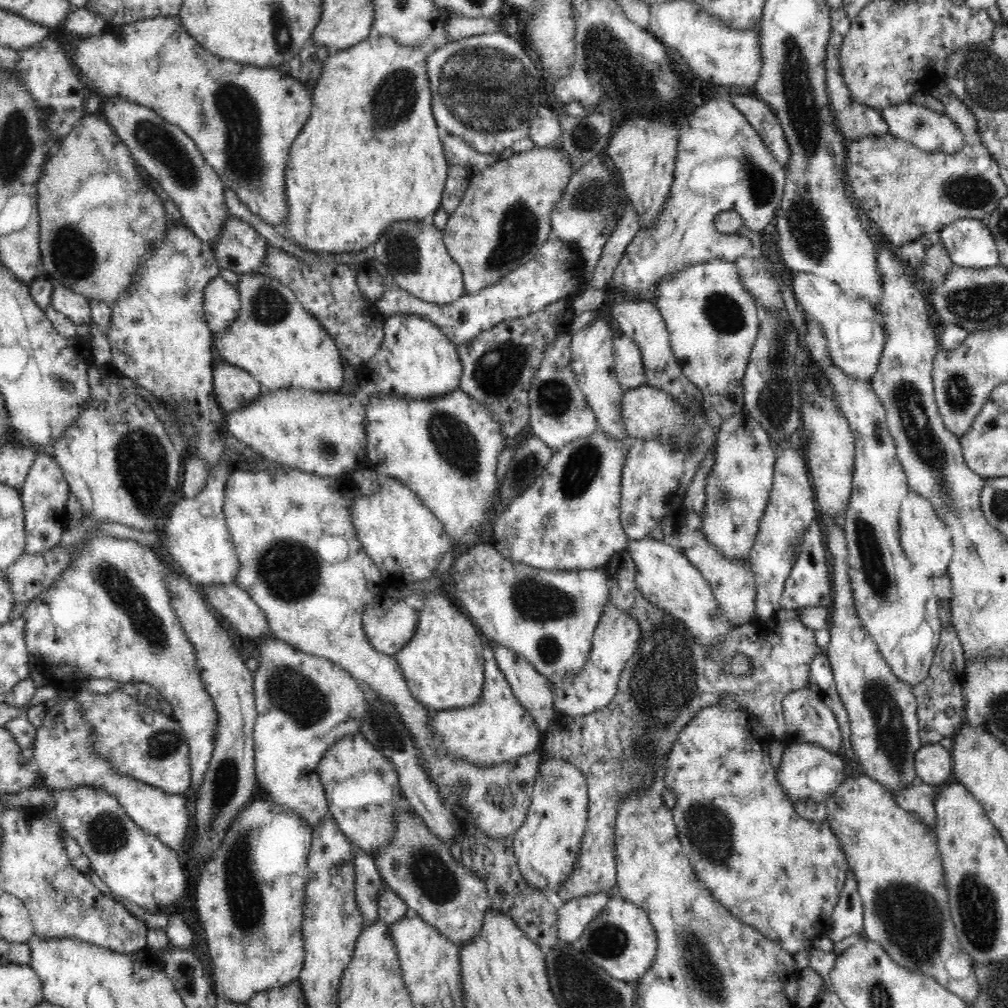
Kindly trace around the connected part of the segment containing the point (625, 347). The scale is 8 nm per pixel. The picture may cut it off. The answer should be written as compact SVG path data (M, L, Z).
M628 335L615 338L613 343L615 374L621 387L627 391L642 384L646 385L646 369L638 343Z

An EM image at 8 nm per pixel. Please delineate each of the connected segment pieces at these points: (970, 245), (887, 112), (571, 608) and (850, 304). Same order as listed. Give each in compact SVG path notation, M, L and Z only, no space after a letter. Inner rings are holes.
M968 218L955 220L941 231L941 240L954 267L985 269L999 262L994 235L984 221Z
M902 102L881 110L881 116L888 123L889 134L914 144L914 147L928 153L956 153L965 146L965 136L958 125L945 113L915 103Z
M490 543L473 547L453 562L445 589L489 640L530 662L548 679L552 690L564 673L573 675L586 664L595 630L611 598L605 566L581 571L542 570L507 560Z
M794 271L793 288L794 298L799 304L805 320L814 319L822 325L828 339L828 351L832 363L842 369L846 375L869 380L880 364L880 356L885 344L884 328L873 308L861 298L856 300L841 292L837 284L823 277L816 277L806 272Z

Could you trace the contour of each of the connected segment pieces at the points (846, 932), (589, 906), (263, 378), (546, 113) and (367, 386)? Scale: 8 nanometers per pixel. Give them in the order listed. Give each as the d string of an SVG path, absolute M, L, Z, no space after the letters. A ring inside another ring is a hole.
M851 870L846 874L846 882L838 904L832 912L831 926L826 931L832 942L844 940L852 934L859 934L864 928L864 907L859 888Z
M594 892L558 904L558 936L566 942L576 944L590 921L606 908L611 893Z
M265 272L238 275L240 312L238 318L220 334L212 336L212 344L228 364L238 366L260 383L264 390L278 391L288 388L310 389L318 392L336 392L344 384L344 366L336 341L322 328L322 323L300 304L288 287Z
M548 105L538 108L530 124L529 138L536 148L563 149L563 133L556 113Z
M398 312L385 317L382 346L364 364L357 384L366 397L389 393L412 400L432 400L458 389L462 368L457 345L441 329L421 316Z

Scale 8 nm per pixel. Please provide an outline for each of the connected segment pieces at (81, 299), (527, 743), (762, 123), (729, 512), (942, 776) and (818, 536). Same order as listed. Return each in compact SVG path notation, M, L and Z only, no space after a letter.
M54 283L50 305L58 312L70 317L74 324L90 325L93 322L89 299L66 288L63 284Z
M484 648L484 686L482 698L466 708L438 710L430 714L430 729L438 739L438 747L457 760L480 767L518 760L538 750L539 730L536 721L522 706L510 688L494 653Z
M732 94L727 97L727 99L729 98L750 121L766 147L776 157L776 160L783 167L786 167L786 164L790 162L790 146L787 144L785 133L782 130L782 125L780 125L780 119L772 111L772 107L753 94Z
M746 410L726 417L716 433L715 463L707 476L702 533L729 560L746 560L773 488L776 452L765 428Z
M932 743L923 745L916 753L914 771L922 782L941 787L953 780L953 759L947 748Z
M814 522L807 528L802 551L799 558L793 564L789 577L785 582L785 589L781 598L781 608L794 610L806 608L806 606L824 606L832 607L832 598L834 598L834 589L832 589L832 575L828 570L828 552L822 526Z

